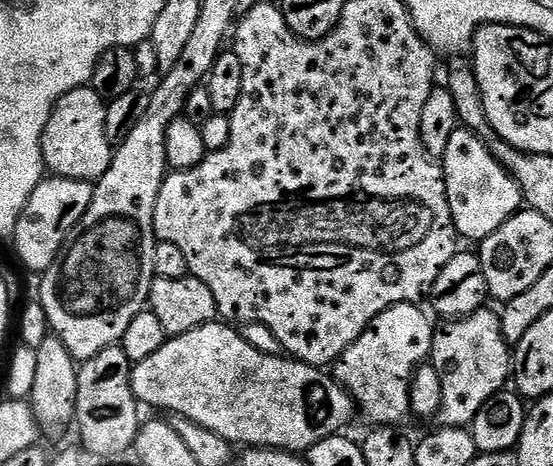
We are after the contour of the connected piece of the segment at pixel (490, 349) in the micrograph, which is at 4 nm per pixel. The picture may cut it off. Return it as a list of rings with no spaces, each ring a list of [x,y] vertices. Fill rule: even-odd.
[[[399,303],[378,313],[378,317],[374,317],[374,321],[362,333],[362,337],[358,337],[358,341],[354,341],[354,345],[350,345],[350,349],[346,349],[346,353],[340,355],[334,377],[352,396],[352,402],[356,404],[359,414],[364,414],[369,419],[369,424],[400,425],[403,424],[404,418],[412,415],[412,373],[429,358],[428,354],[432,351],[430,362],[438,371],[443,389],[442,405],[436,416],[437,420],[443,427],[468,427],[486,401],[497,392],[505,390],[507,383],[504,382],[509,382],[511,378],[512,349],[502,333],[500,316],[495,310],[492,312],[490,308],[483,307],[465,318],[447,322],[436,334],[432,328],[433,316],[427,310],[424,312],[422,308],[423,306],[415,303]]]

